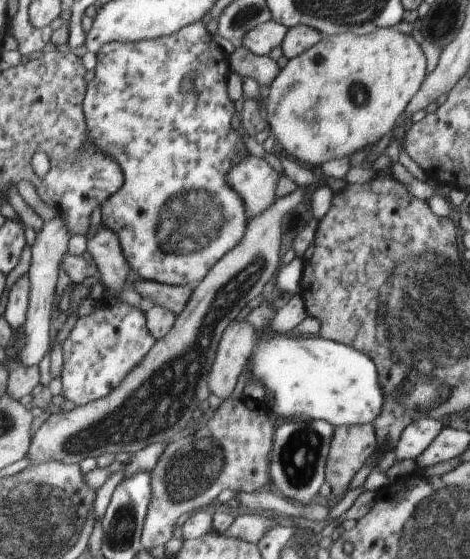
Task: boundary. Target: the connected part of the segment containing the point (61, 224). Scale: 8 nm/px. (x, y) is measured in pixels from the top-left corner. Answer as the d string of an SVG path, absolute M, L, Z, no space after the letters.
M56 216L50 221L43 222L40 232L33 233L32 256L29 271L29 306L27 306L27 318L23 324L25 332L25 344L17 356L17 360L25 366L35 366L43 359L49 350L49 330L51 330L50 318L55 296L55 286L59 280L59 268L62 260L67 256L67 244L71 237L65 220Z

